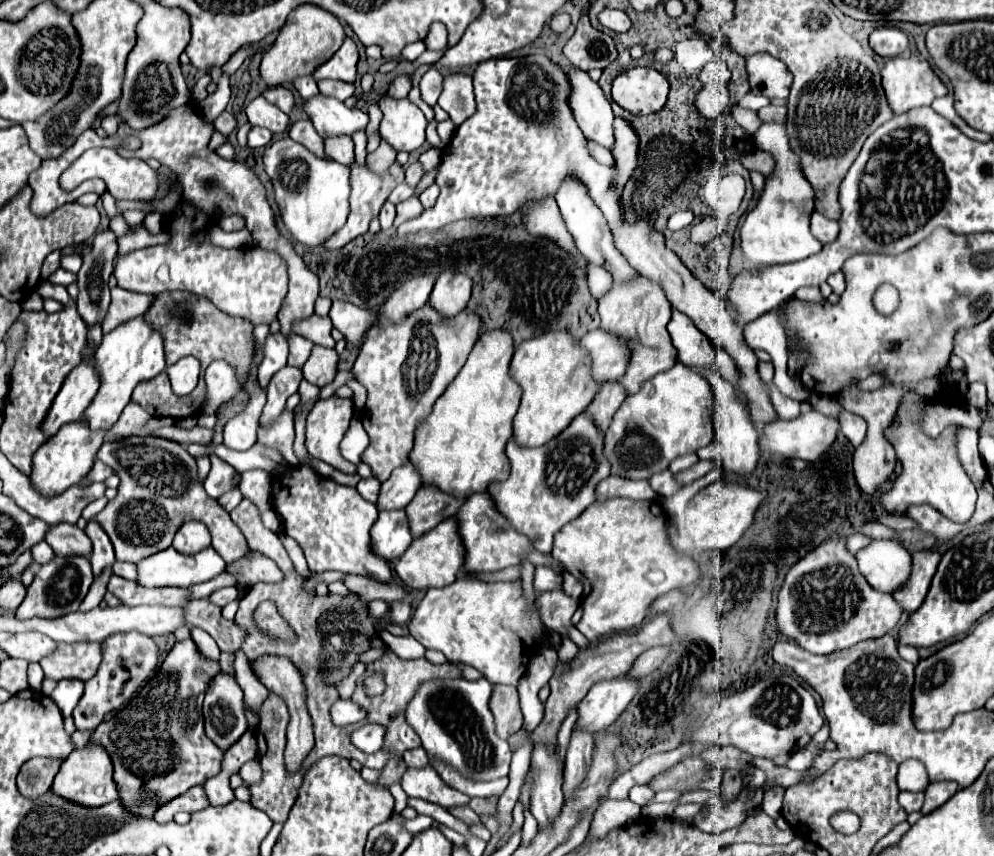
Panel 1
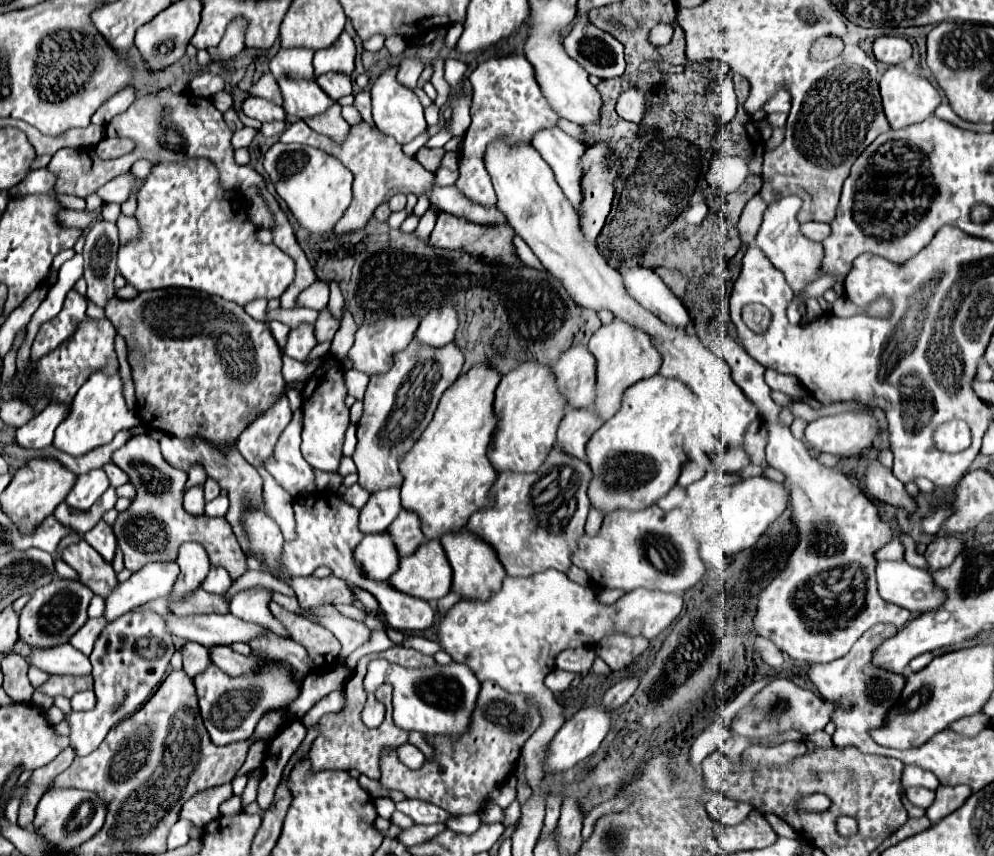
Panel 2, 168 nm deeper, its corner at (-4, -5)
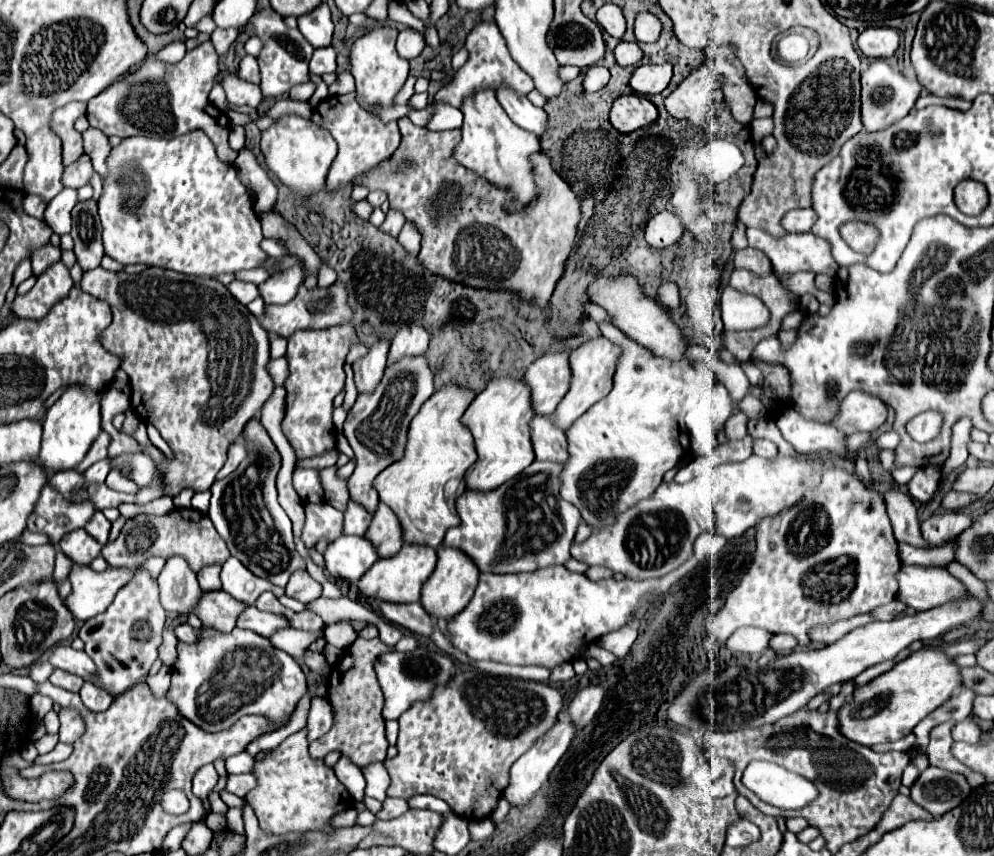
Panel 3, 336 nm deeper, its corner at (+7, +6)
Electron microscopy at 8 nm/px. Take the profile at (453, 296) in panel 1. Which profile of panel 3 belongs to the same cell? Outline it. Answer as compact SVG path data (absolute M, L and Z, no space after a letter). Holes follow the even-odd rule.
M406 324L406 328L400 328L392 340L388 362L396 362L402 356L416 356L424 354L430 344L430 332L422 328L420 324Z

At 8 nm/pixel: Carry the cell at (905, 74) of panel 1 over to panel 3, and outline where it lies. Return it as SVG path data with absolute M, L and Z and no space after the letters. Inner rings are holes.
M874 60L868 70L862 72L862 124L868 132L888 128L890 124L904 118L916 104L922 86L918 80L908 80L904 74L892 70L886 60Z

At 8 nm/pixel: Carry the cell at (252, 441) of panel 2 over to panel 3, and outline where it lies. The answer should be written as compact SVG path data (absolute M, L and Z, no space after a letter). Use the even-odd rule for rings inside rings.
M242 434L234 444L230 444L230 448L228 448L228 460L226 460L224 468L218 472L218 478L224 478L224 476L228 476L230 472L234 472L234 470L238 468L238 464L246 458L246 452L248 452L248 448L246 448L246 438L244 438L244 434Z

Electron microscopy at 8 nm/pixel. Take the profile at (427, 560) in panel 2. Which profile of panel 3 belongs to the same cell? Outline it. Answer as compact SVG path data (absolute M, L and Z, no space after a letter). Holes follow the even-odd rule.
M404 544L402 550L392 558L380 558L366 576L358 582L358 588L368 598L380 598L386 602L418 602L422 596L424 580L430 578L430 574L436 568L436 550L430 546L414 546Z

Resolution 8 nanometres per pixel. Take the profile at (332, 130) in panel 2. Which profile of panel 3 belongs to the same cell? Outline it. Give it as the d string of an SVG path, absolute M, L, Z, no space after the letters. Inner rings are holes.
M306 82L306 84L298 84L290 90L290 100L298 100L298 102L308 102L310 96L314 94L316 84L314 82Z

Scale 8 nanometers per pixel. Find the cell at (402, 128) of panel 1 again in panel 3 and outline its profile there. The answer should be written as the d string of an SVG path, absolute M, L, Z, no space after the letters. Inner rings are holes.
M376 28L376 30L368 32L366 36L358 38L354 42L352 54L350 54L350 66L352 66L350 72L356 78L356 100L370 114L380 116L382 122L400 120L410 110L408 104L400 106L394 100L396 94L400 92L402 84L408 78L408 62L404 58L400 58L396 52L396 36L398 36L396 28Z

